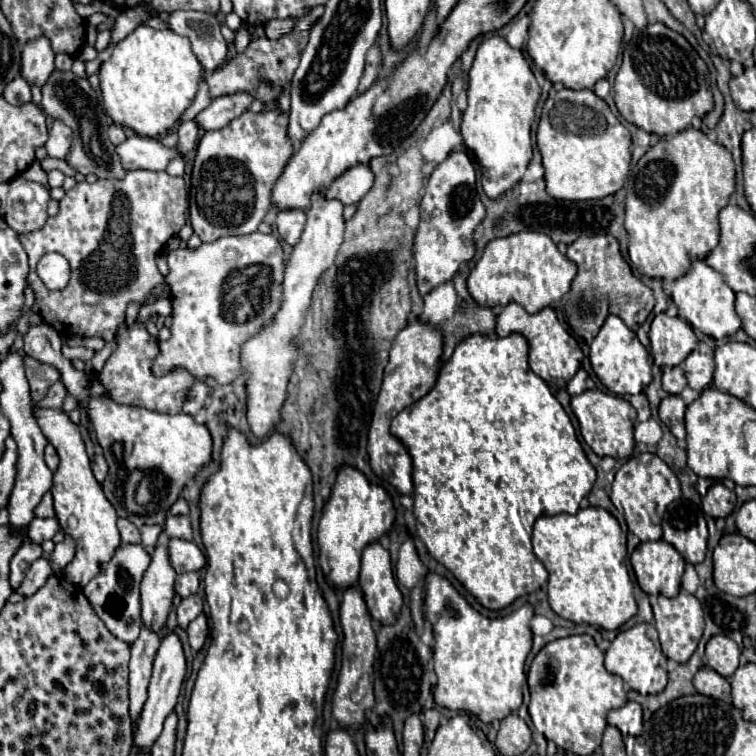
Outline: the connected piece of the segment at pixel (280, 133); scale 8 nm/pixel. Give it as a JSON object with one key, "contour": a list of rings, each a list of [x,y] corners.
{"contour":[[[246,111],[242,117],[230,121],[224,129],[204,133],[198,143],[190,187],[190,225],[202,241],[216,241],[224,235],[248,235],[258,229],[270,209],[272,185],[294,153],[286,131],[288,115],[282,115],[280,111],[262,111],[258,115]]]}

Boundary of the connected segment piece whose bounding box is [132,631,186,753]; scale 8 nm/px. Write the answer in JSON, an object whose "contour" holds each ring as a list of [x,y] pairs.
{"contour":[[[170,631],[166,639],[162,639],[156,661],[154,661],[154,669],[152,669],[152,677],[150,677],[150,687],[148,687],[148,699],[138,715],[138,725],[136,725],[136,733],[134,733],[134,741],[132,745],[138,747],[140,753],[150,753],[154,741],[160,737],[162,733],[162,725],[166,715],[174,709],[182,681],[186,677],[186,659],[182,653],[182,643],[180,639]]]}

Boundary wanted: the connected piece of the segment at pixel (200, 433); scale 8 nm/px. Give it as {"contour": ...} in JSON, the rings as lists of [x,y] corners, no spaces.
{"contour":[[[102,395],[90,399],[88,417],[110,467],[102,489],[118,517],[130,519],[136,527],[162,525],[184,485],[212,461],[212,435],[188,413],[156,413],[144,407],[118,405]]]}

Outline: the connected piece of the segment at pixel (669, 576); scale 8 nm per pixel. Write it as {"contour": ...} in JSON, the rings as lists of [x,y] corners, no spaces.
{"contour":[[[664,539],[640,543],[630,555],[636,581],[648,595],[674,597],[680,591],[680,577],[686,561]]]}

